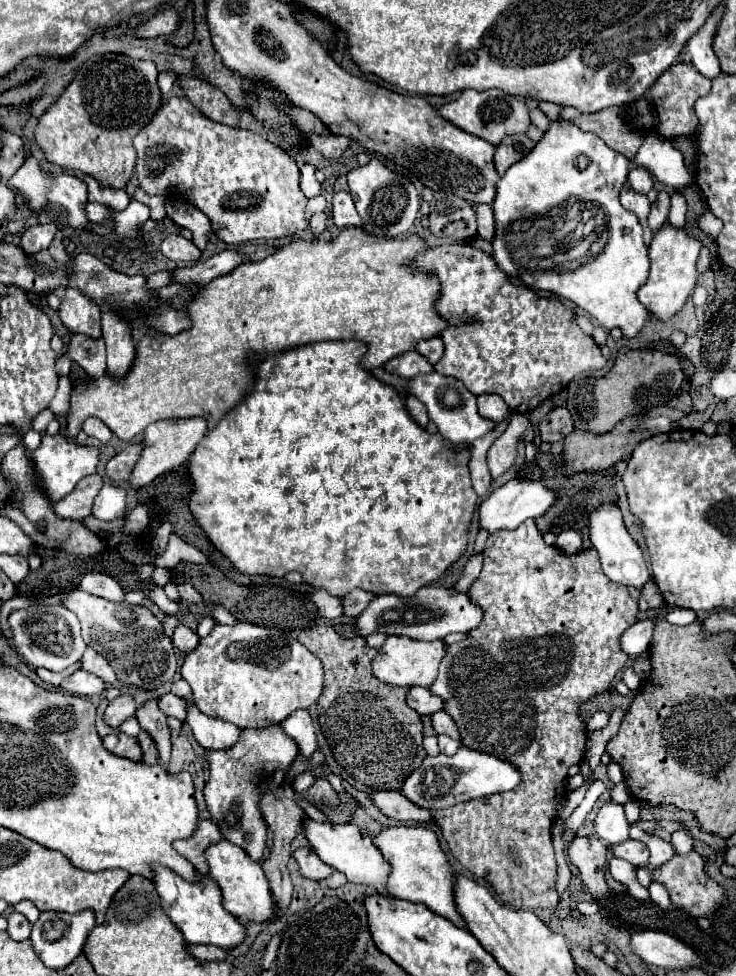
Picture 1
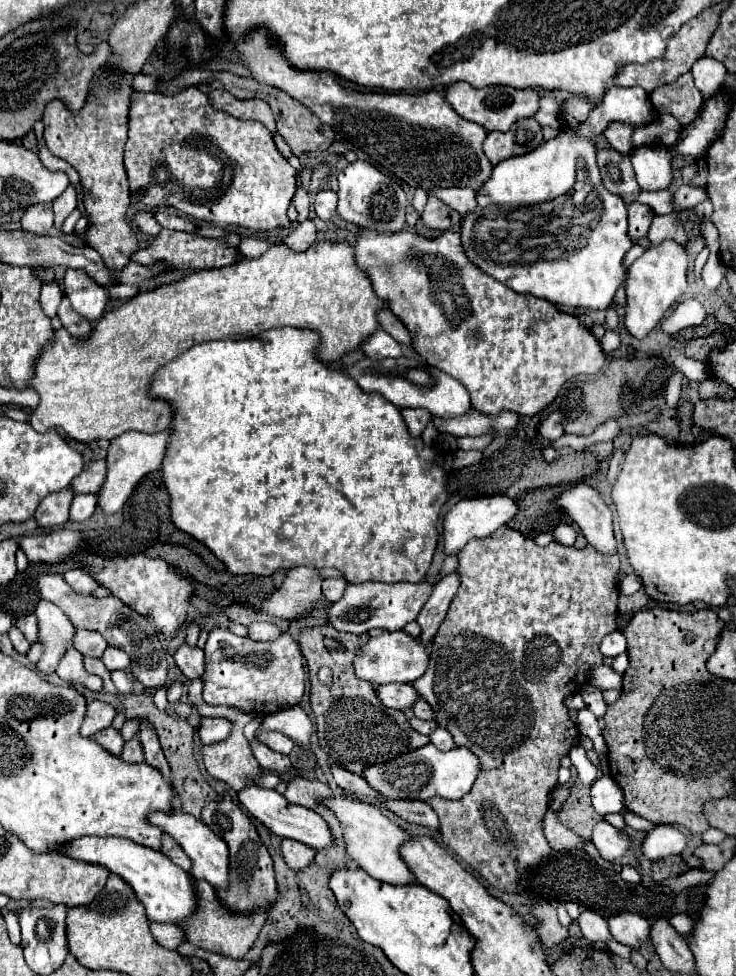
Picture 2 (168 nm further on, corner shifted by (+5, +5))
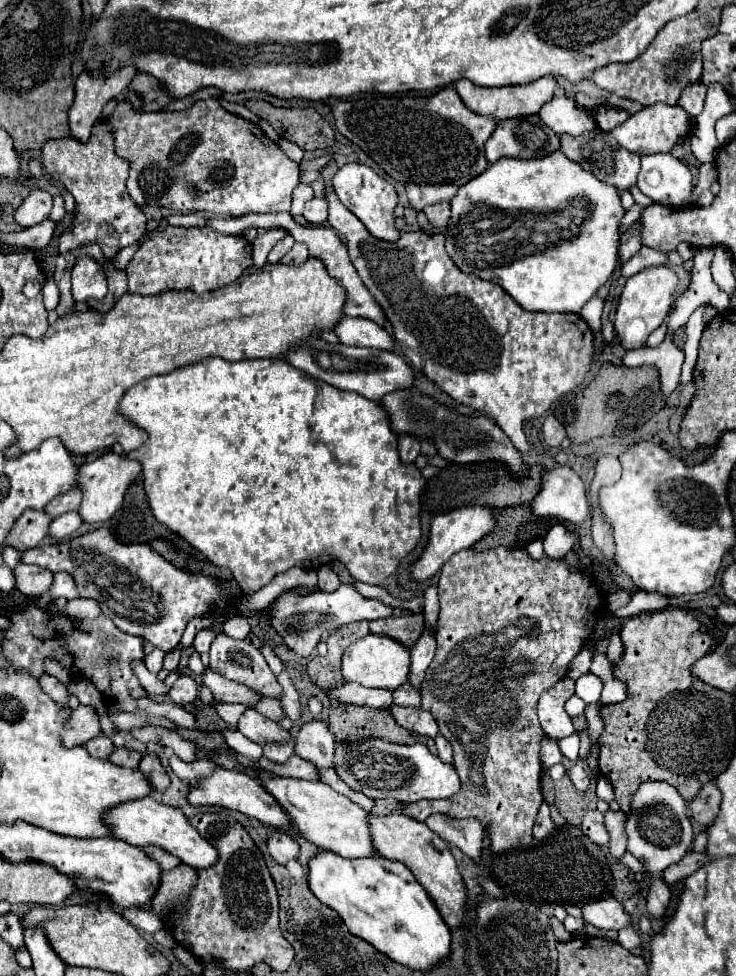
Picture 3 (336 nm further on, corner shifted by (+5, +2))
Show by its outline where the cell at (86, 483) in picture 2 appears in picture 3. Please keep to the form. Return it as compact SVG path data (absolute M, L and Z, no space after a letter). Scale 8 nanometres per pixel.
M73 486L69 492L59 494L57 498L53 498L53 502L49 502L49 506L45 506L45 510L47 510L53 518L57 518L57 516L61 516L61 514L65 514L65 512L77 510L79 504L81 504L81 498L83 498L83 492L81 492L77 486Z

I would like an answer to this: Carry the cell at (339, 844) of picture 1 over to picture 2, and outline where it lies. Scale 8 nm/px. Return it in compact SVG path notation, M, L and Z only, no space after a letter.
M247 785L245 789L241 789L237 793L237 799L239 803L255 817L259 819L269 831L273 831L275 835L279 837L289 837L289 839L297 839L313 849L323 849L323 847L329 847L333 843L333 837L331 837L331 831L325 823L325 819L307 809L307 807L301 807L301 805L293 805L289 803L283 795L279 795L275 789L265 789L265 787L259 787L259 785Z

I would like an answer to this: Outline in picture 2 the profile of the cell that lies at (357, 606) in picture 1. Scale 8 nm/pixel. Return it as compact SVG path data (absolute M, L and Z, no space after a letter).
M325 579L323 581L323 597L327 601L339 601L343 597L345 587L347 587L347 581L343 581L343 579Z

